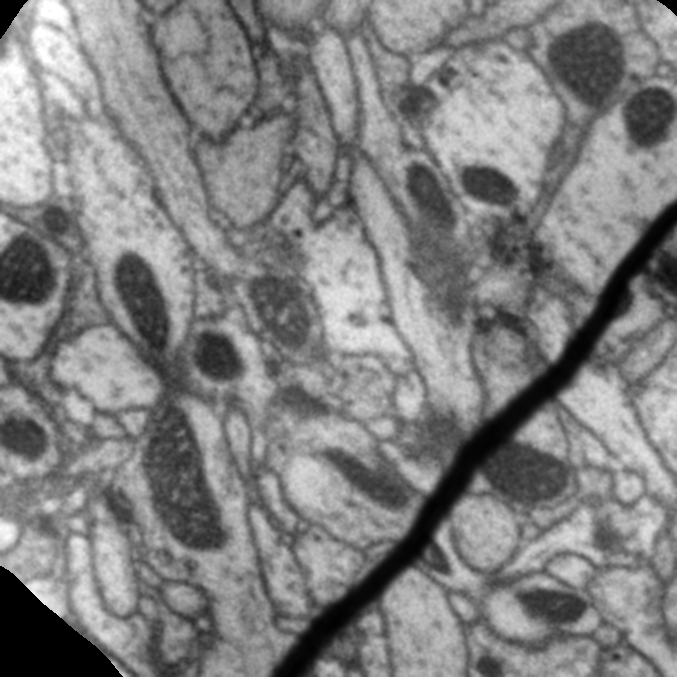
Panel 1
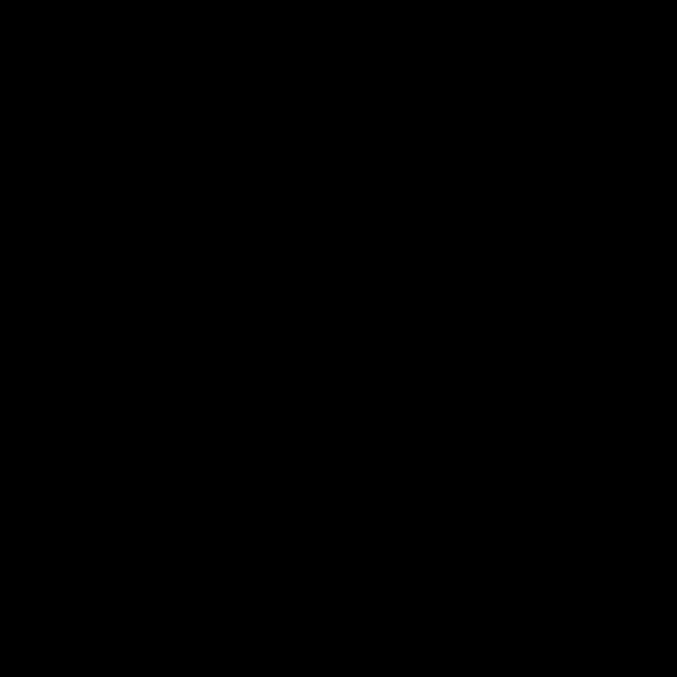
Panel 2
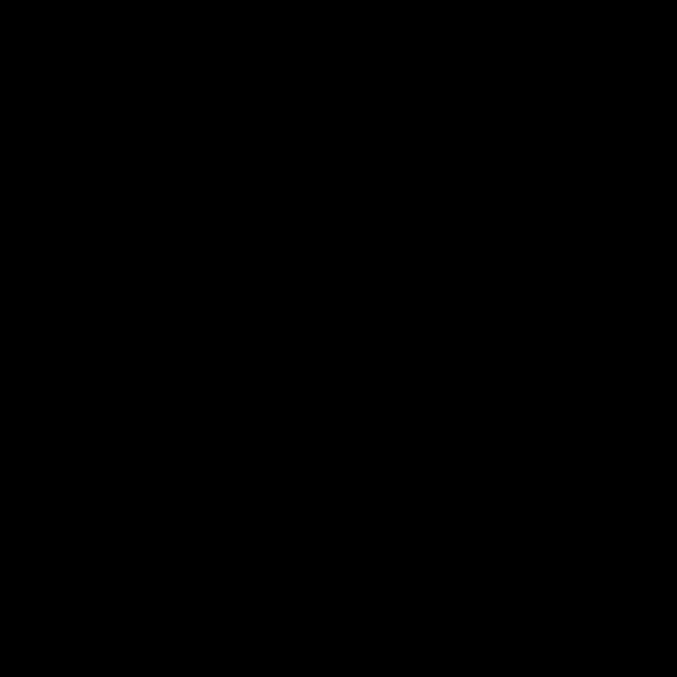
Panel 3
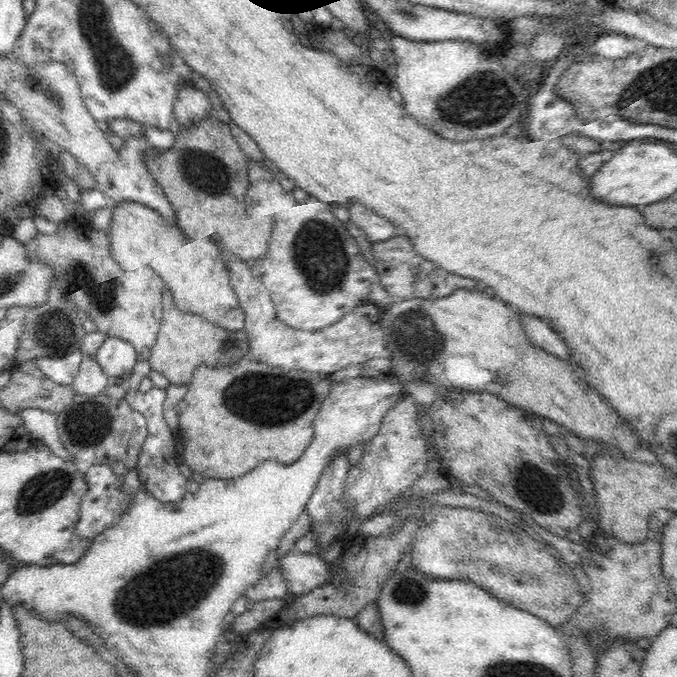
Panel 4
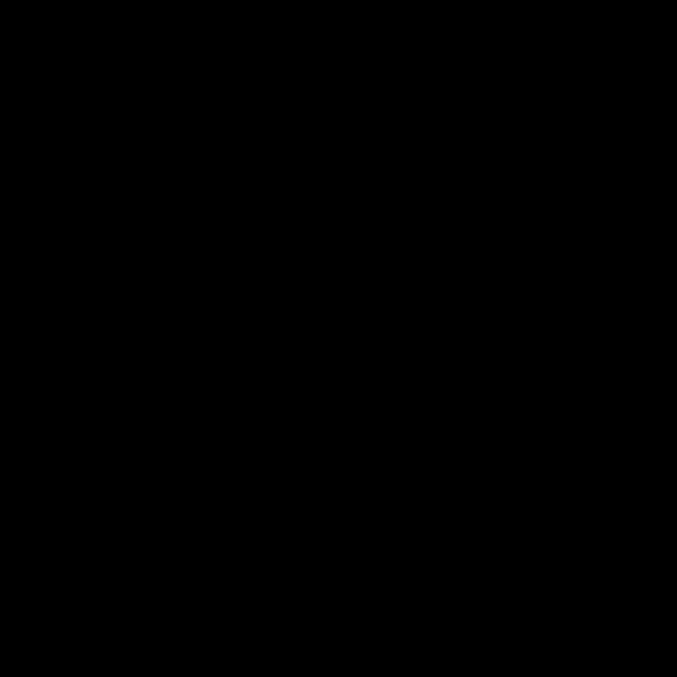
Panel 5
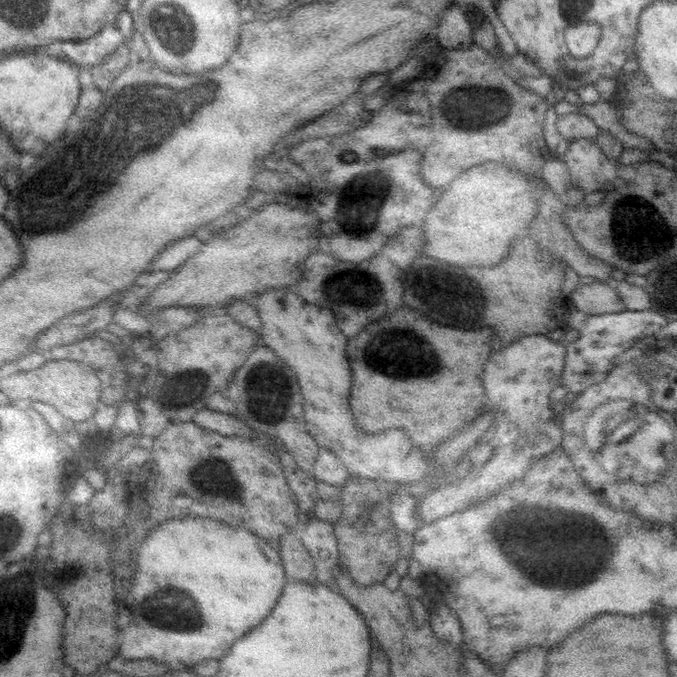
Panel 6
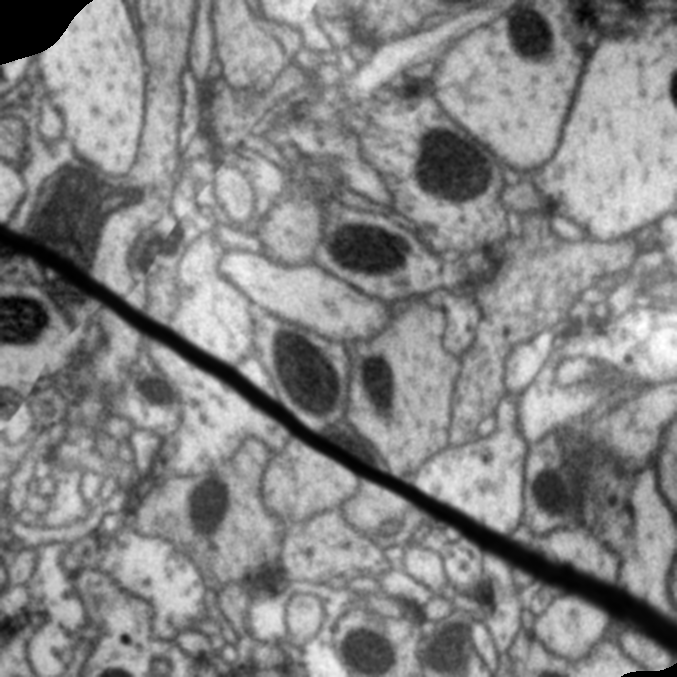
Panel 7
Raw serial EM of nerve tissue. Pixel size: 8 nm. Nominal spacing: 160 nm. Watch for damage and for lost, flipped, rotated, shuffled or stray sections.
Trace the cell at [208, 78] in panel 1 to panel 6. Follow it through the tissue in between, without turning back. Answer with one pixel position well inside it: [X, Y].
[6, 472]

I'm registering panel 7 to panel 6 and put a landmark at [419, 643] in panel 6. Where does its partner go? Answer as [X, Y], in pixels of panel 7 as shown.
[632, 309]

